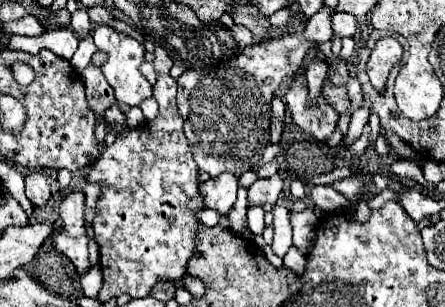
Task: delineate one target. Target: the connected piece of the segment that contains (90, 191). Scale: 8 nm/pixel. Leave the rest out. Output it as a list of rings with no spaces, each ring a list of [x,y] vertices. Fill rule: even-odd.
[[[86,184],[84,196],[86,196],[86,218],[84,218],[84,222],[86,222],[86,234],[88,234],[88,238],[94,238],[94,230],[92,230],[90,224],[92,224],[92,210],[96,206],[98,196],[100,196],[100,186],[98,184]]]

